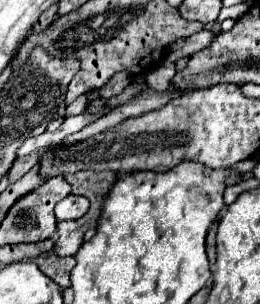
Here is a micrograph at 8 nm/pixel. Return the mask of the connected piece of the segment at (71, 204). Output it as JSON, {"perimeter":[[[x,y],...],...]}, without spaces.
{"perimeter":[[[70,194],[70,196],[66,196],[66,200],[60,200],[56,204],[54,212],[56,212],[58,220],[76,220],[88,212],[88,198]]]}

